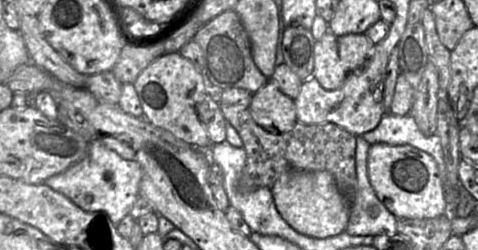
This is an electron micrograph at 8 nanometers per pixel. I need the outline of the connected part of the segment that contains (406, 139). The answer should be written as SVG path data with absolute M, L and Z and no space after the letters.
M386 112L378 126L364 133L362 137L370 144L385 143L389 145L406 145L416 147L433 157L436 162L440 178L443 182L446 199L446 165L443 149L438 135L424 135L418 128L411 114L404 116Z

